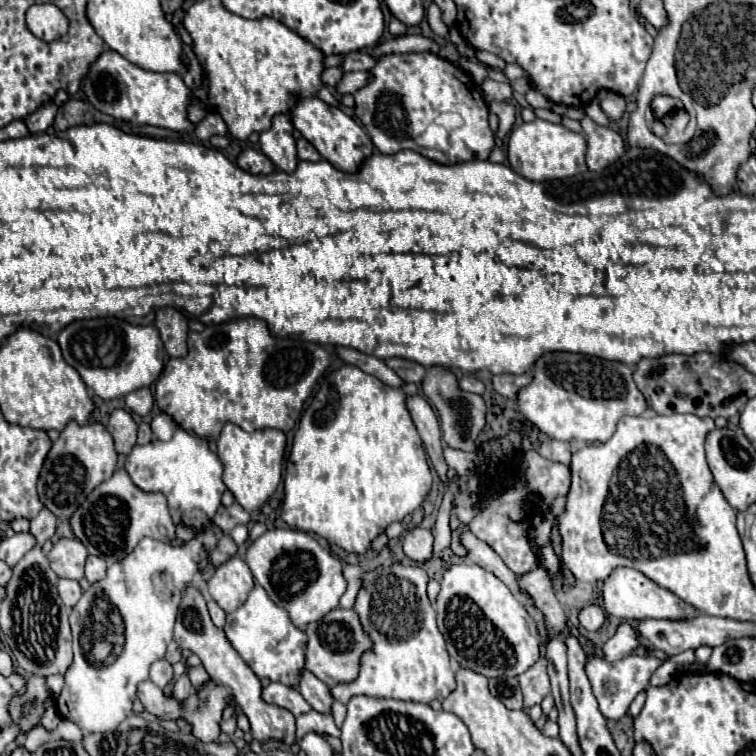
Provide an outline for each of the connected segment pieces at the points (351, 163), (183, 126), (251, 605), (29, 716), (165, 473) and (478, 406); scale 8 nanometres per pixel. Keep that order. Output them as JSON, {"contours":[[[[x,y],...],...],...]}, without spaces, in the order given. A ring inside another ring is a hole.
{"contours":[[[[300,97],[290,111],[290,117],[294,127],[318,149],[322,159],[332,163],[336,169],[342,169],[344,173],[354,173],[354,169],[358,169],[358,165],[362,165],[362,161],[374,153],[374,145],[366,131],[338,107],[330,107],[318,97]]],[[[104,51],[90,67],[82,85],[88,101],[102,113],[136,125],[154,125],[182,133],[194,133],[196,125],[188,119],[190,89],[176,73],[152,73],[136,67],[116,51]]],[[[254,585],[248,601],[232,615],[228,615],[224,633],[232,647],[246,661],[246,665],[250,665],[250,669],[260,679],[270,679],[290,687],[298,687],[306,663],[306,633],[290,623],[288,613],[274,605],[260,585]]],[[[26,677],[26,691],[16,693],[8,705],[10,719],[14,725],[20,727],[20,733],[28,733],[40,725],[40,719],[46,711],[46,699],[50,697],[52,691],[48,689],[44,677]]],[[[176,429],[170,441],[150,441],[148,445],[136,445],[126,459],[126,471],[134,485],[146,493],[164,493],[174,523],[184,523],[194,529],[204,529],[212,523],[220,497],[226,491],[222,483],[224,465],[216,453],[210,451],[208,441]]],[[[430,367],[426,371],[426,377],[422,381],[422,391],[424,391],[426,399],[438,411],[444,441],[450,447],[456,447],[460,451],[474,451],[476,449],[476,437],[484,429],[484,415],[486,415],[484,399],[480,395],[460,391],[456,385],[456,375],[444,367]]]]}

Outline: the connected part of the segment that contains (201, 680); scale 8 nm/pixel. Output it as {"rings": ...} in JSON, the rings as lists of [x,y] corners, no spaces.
{"rings":[[[202,665],[190,667],[190,669],[188,669],[188,677],[190,677],[194,689],[202,689],[202,685],[206,685],[206,683],[212,681],[212,677],[206,673],[206,669],[202,669]]]}

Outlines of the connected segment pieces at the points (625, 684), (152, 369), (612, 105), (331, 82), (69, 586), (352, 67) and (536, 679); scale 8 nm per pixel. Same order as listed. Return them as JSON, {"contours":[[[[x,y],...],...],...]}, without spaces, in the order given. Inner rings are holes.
{"contours":[[[[594,651],[586,653],[584,669],[586,669],[586,675],[588,675],[590,683],[592,683],[592,691],[594,691],[594,697],[598,699],[602,715],[612,719],[612,721],[620,721],[626,715],[632,699],[640,691],[644,691],[648,687],[648,681],[650,681],[650,677],[652,677],[652,673],[656,671],[658,665],[660,665],[660,661],[656,657],[648,657],[648,655],[632,653],[632,655],[628,655],[628,657],[620,659],[620,661],[610,663],[610,661],[606,661],[604,657],[600,657]]],[[[106,317],[74,321],[58,335],[58,345],[68,365],[72,365],[88,389],[102,399],[124,397],[136,389],[150,387],[164,367],[164,345],[154,325],[132,325],[128,321]]],[[[608,93],[604,99],[602,99],[602,111],[612,119],[612,121],[618,121],[624,113],[624,107],[626,107],[626,101],[622,95],[618,93]]],[[[332,67],[332,69],[324,69],[322,71],[322,83],[328,89],[334,89],[334,85],[340,81],[340,77],[342,77],[342,69],[340,67]]],[[[60,579],[60,581],[58,581],[58,593],[60,593],[60,597],[62,597],[64,605],[72,609],[72,607],[78,603],[78,599],[80,599],[80,595],[82,595],[82,589],[80,589],[78,581]]],[[[354,51],[354,53],[346,53],[344,61],[342,61],[342,69],[344,71],[368,71],[376,61],[364,53],[364,51]]],[[[544,653],[532,669],[528,669],[526,673],[522,673],[518,677],[518,683],[520,683],[520,689],[524,693],[524,711],[528,711],[532,705],[542,703],[542,699],[550,693],[550,681],[546,677]]]]}

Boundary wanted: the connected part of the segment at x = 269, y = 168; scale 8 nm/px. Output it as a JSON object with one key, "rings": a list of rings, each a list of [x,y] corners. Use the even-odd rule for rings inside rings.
{"rings":[[[246,149],[246,151],[240,153],[240,167],[246,169],[248,173],[258,173],[258,175],[274,171],[272,161],[264,153],[260,153],[256,149]]]}

